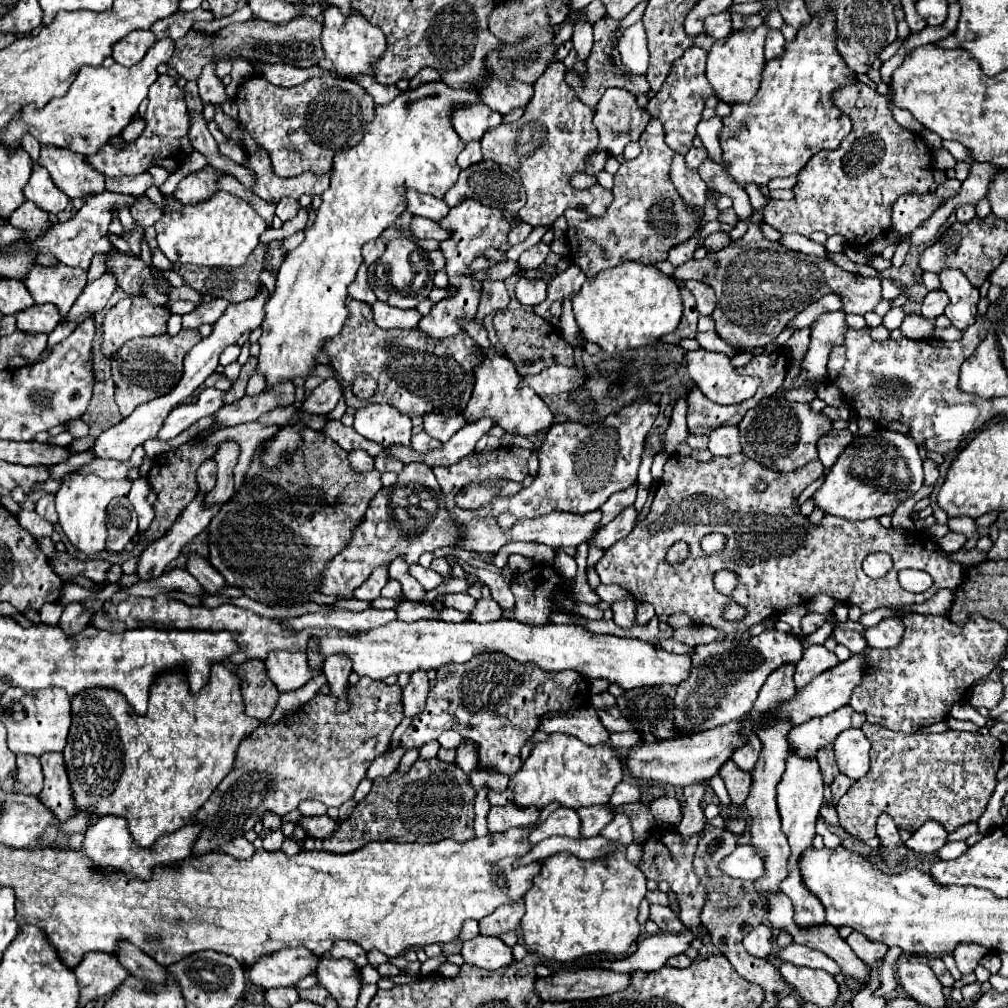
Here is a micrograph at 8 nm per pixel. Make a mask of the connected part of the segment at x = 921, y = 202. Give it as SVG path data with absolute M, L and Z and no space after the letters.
M910 193L902 195L894 203L894 215L892 215L892 231L900 235L912 233L918 225L922 225L926 219L932 217L932 213L944 205L946 199L938 197L936 193Z

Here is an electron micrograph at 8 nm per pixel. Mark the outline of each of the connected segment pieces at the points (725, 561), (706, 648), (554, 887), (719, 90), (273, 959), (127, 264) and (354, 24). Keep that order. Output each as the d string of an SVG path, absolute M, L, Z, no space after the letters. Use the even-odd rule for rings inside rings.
M736 453L730 457L712 457L710 461L702 463L696 461L694 457L670 457L668 463L664 465L664 475L660 479L658 491L654 495L654 501L650 505L650 511L644 519L640 519L626 535L624 539L616 541L606 555L596 563L596 571L600 575L600 581L610 585L616 583L622 589L630 591L632 597L640 603L650 603L656 611L656 615L672 615L678 611L684 611L694 625L708 625L714 627L726 635L748 631L752 625L774 617L776 613L784 611L786 607L792 605L802 605L810 601L818 593L828 593L840 603L846 605L858 605L864 613L878 609L878 607L902 607L910 603L924 603L928 601L938 589L952 589L960 585L960 575L962 575L962 565L958 561L950 559L950 553L946 553L934 539L926 535L926 545L924 545L924 533L920 531L896 531L896 529L886 529L878 523L878 519L868 519L860 523L852 523L840 517L824 515L824 519L814 525L810 523L808 517L800 515L798 511L798 497L808 487L812 481L816 481L824 473L824 467L820 461L812 461L788 475L770 471L762 467L760 463L748 459L744 453ZM758 481L766 481L766 491L758 493L754 491L754 485ZM708 533L722 533L728 537L726 547L722 553L708 555L702 551L700 541ZM684 541L690 547L690 555L682 561L682 565L670 565L666 563L666 553L668 549L676 543ZM874 551L884 551L892 555L894 567L888 571L888 577L872 579L864 575L862 571L862 561L874 553ZM722 569L734 571L738 575L738 587L732 591L732 595L722 595L714 587L714 575ZM900 569L920 569L932 575L934 585L932 589L924 593L908 593L900 587L898 583L898 571ZM736 601L748 609L748 615L740 623L730 623L722 619L722 609L730 603Z
M776 629L764 631L748 641L724 639L722 643L714 641L708 645L698 645L696 653L692 655L692 675L682 683L674 699L672 729L680 737L686 737L748 715L768 675L784 663L800 661L800 657L802 641L792 633L782 633Z
M614 815L614 819L604 827L600 835L612 835L616 849L600 859L580 861L572 853L556 853L546 857L540 865L540 873L534 877L532 887L526 891L526 915L522 917L524 929L524 943L532 953L538 953L544 959L558 961L558 963L572 963L576 959L588 955L612 955L620 957L628 951L628 947L638 939L640 925L638 925L638 905L646 895L646 877L644 873L634 867L626 859L626 847L632 843L632 827L628 815Z
M762 23L754 31L734 31L728 39L724 41L714 41L714 45L708 51L708 61L706 61L706 77L714 89L714 95L728 103L744 103L756 95L758 85L760 85L760 71L764 69L764 39L766 39L768 27Z
M304 947L280 949L272 955L260 957L246 969L246 973L250 983L262 989L290 987L312 973L312 963L316 963L316 957L310 955L310 951Z
M112 249L108 253L108 271L112 271L118 279L118 287L128 295L142 295L140 283L156 283L164 293L170 293L168 281L156 281L150 273L150 269L144 265L144 261L136 255L124 255L118 249Z
M326 7L326 9L324 9L322 51L324 51L324 57L334 63L334 71L336 71L340 77L356 77L356 75L370 75L370 77L374 77L374 73L372 73L372 63L376 63L376 61L382 57L384 49L386 49L384 33L382 33L378 27L372 27L366 19L360 19L360 13L352 13L350 17L344 17L338 7L336 7L336 9L334 9L334 7Z

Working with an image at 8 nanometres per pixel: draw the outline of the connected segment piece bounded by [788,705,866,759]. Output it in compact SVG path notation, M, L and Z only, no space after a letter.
M844 705L830 715L824 715L822 719L814 719L808 723L802 723L800 727L792 727L788 733L788 747L798 757L816 757L818 749L832 745L834 739L854 727L862 727L864 715L852 711L852 707Z

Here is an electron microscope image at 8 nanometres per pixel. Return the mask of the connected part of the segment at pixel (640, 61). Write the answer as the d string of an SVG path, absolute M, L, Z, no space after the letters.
M642 21L626 29L626 37L620 39L618 51L624 65L634 73L646 73L648 69L648 49L646 49L646 31Z

